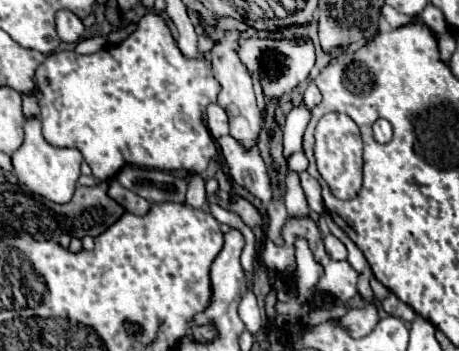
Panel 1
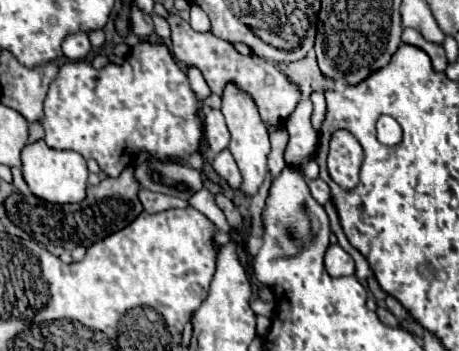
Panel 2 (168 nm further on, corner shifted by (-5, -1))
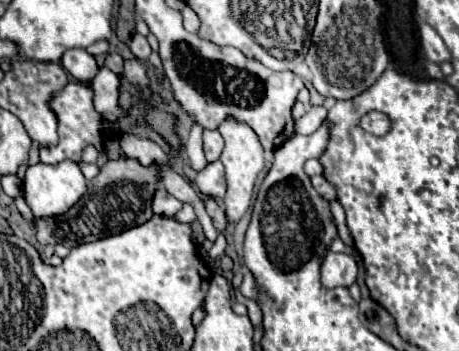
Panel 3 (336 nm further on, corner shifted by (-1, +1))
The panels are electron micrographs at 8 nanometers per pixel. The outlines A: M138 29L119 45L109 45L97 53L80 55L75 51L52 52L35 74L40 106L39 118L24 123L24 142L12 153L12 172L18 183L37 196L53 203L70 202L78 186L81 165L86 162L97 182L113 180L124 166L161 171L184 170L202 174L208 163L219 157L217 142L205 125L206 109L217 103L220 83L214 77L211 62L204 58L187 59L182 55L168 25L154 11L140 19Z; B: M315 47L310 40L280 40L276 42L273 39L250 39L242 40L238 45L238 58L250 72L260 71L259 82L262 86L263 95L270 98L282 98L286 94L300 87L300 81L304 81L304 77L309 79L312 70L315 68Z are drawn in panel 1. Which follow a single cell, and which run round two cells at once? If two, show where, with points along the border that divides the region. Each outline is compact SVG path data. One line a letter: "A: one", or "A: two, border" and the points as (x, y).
A: two, border (39, 118), (41, 135), (48, 142), (54, 146), (74, 147), (81, 154), (84, 161)
B: one

